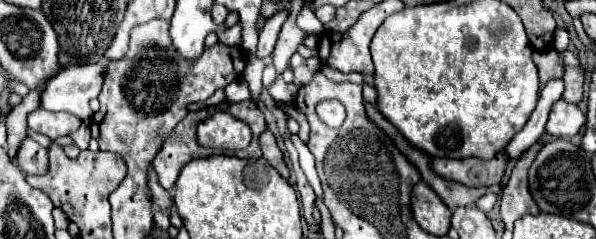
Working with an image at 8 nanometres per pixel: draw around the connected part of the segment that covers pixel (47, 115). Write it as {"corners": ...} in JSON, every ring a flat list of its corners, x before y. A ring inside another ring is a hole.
{"corners":[[38,108,28,116,28,126,40,134,46,134,52,140,74,132,80,124,82,120,78,120,70,112,50,112,50,110]]}

